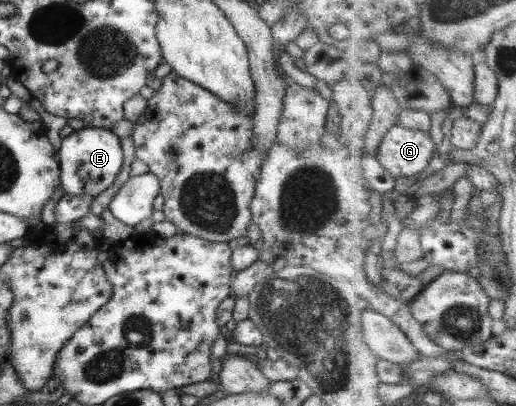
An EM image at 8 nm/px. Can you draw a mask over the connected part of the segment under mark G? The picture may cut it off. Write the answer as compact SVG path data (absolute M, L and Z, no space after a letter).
M396 125L384 137L377 159L394 177L413 177L425 171L437 145L423 130Z

